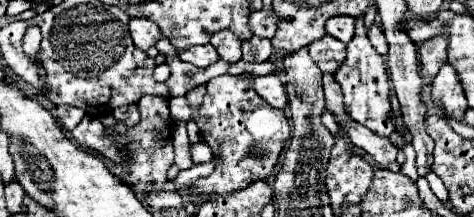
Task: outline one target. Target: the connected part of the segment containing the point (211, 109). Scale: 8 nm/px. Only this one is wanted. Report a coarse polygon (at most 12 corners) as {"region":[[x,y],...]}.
{"region":[[217,76],[193,110],[215,170],[189,196],[231,194],[273,176],[287,116],[241,76]]}

